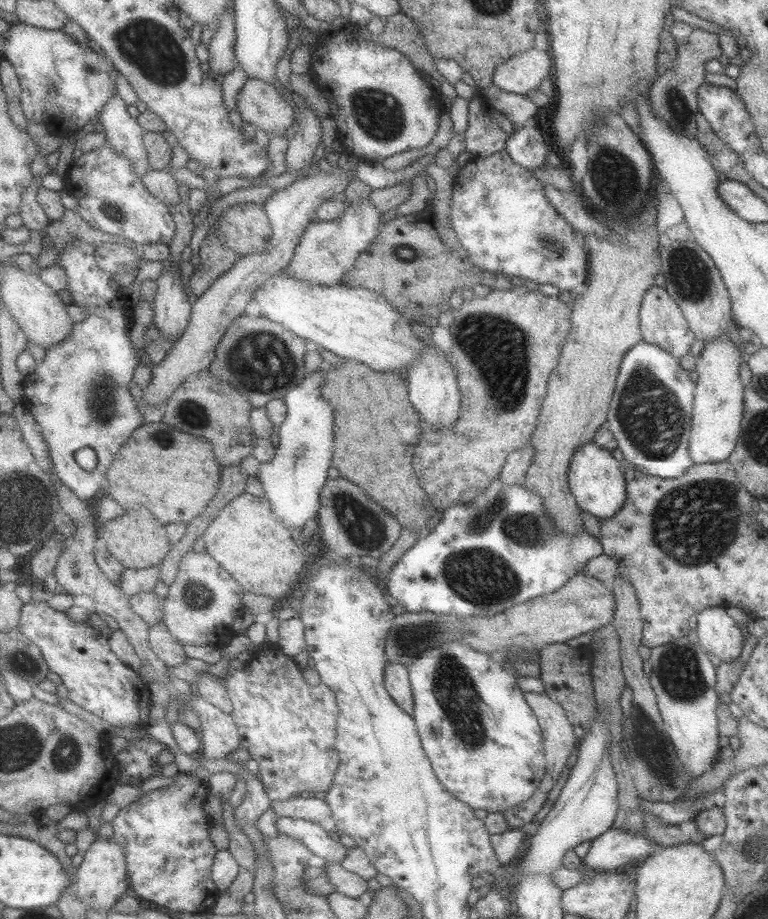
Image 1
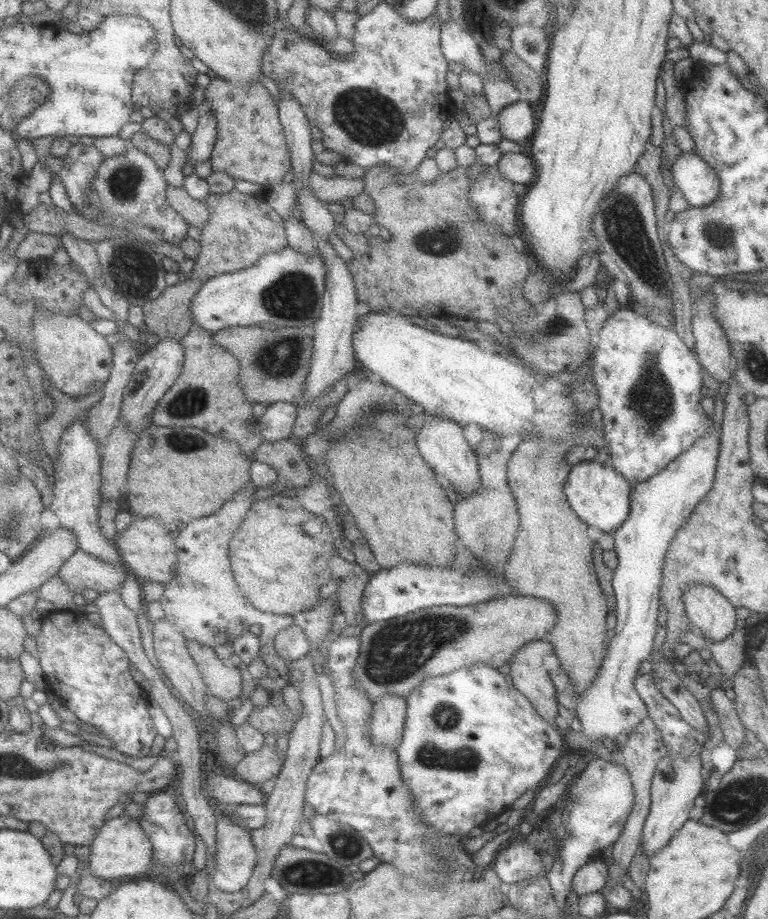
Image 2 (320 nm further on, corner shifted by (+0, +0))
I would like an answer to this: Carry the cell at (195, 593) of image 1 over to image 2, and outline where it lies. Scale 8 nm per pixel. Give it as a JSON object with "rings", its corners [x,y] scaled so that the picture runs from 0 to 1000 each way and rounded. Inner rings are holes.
{"rings":[[[326,524],[303,540],[303,544],[293,546],[285,557],[262,566],[251,566],[251,570],[246,570],[236,579],[236,583],[228,585],[234,610],[229,618],[229,628],[215,635],[216,643],[207,655],[215,665],[215,672],[230,681],[245,697],[254,696],[277,706],[288,701],[305,701],[311,692],[319,691],[331,680],[341,682],[340,717],[350,730],[359,730],[371,739],[376,732],[376,724],[361,711],[359,693],[371,683],[383,681],[384,672],[375,668],[353,668],[335,664],[314,646],[301,618],[301,590],[331,546],[329,535],[333,532],[331,524]]]}

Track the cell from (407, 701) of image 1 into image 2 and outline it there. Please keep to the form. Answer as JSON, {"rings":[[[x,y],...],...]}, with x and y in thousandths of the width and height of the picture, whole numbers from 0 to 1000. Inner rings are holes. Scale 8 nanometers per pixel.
{"rings":[[[503,756],[488,767],[484,787],[479,788],[482,801],[488,810],[520,814],[526,806],[533,768],[525,758]]]}

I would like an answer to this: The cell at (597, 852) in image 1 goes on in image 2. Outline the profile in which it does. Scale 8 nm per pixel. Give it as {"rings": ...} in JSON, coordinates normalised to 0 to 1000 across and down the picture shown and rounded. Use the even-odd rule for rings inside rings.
{"rings":[[[773,933],[751,946],[746,952],[742,968],[753,975],[783,970],[789,962],[790,950],[792,941],[784,934]]]}

